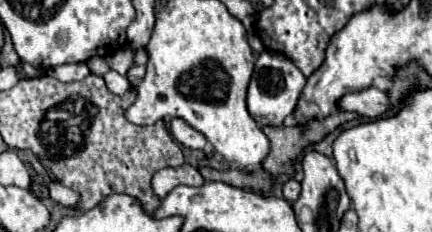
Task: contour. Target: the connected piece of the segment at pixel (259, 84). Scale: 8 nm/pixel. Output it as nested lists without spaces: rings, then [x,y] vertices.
[[[262,51],[258,61],[256,61],[254,75],[252,75],[252,81],[248,87],[246,103],[248,103],[250,115],[254,119],[262,119],[274,127],[282,125],[284,119],[294,113],[304,85],[306,85],[304,75],[300,73],[300,69],[290,59],[284,59],[284,55],[274,53],[274,51]]]

